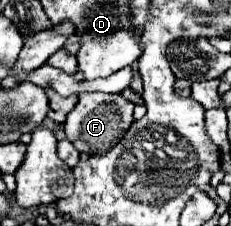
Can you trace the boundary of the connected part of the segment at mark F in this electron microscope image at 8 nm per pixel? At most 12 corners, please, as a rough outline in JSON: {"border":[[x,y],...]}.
{"border":[[84,92],[64,122],[82,154],[106,154],[130,128],[122,94]]}

